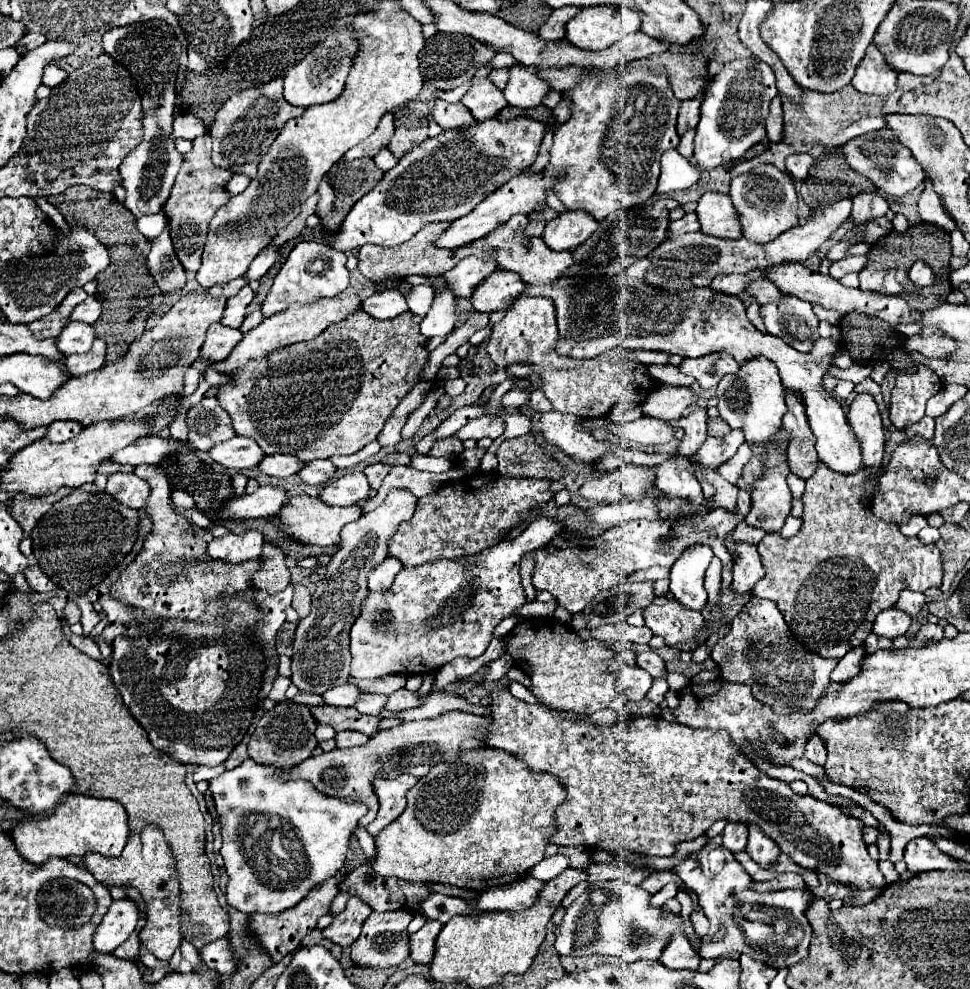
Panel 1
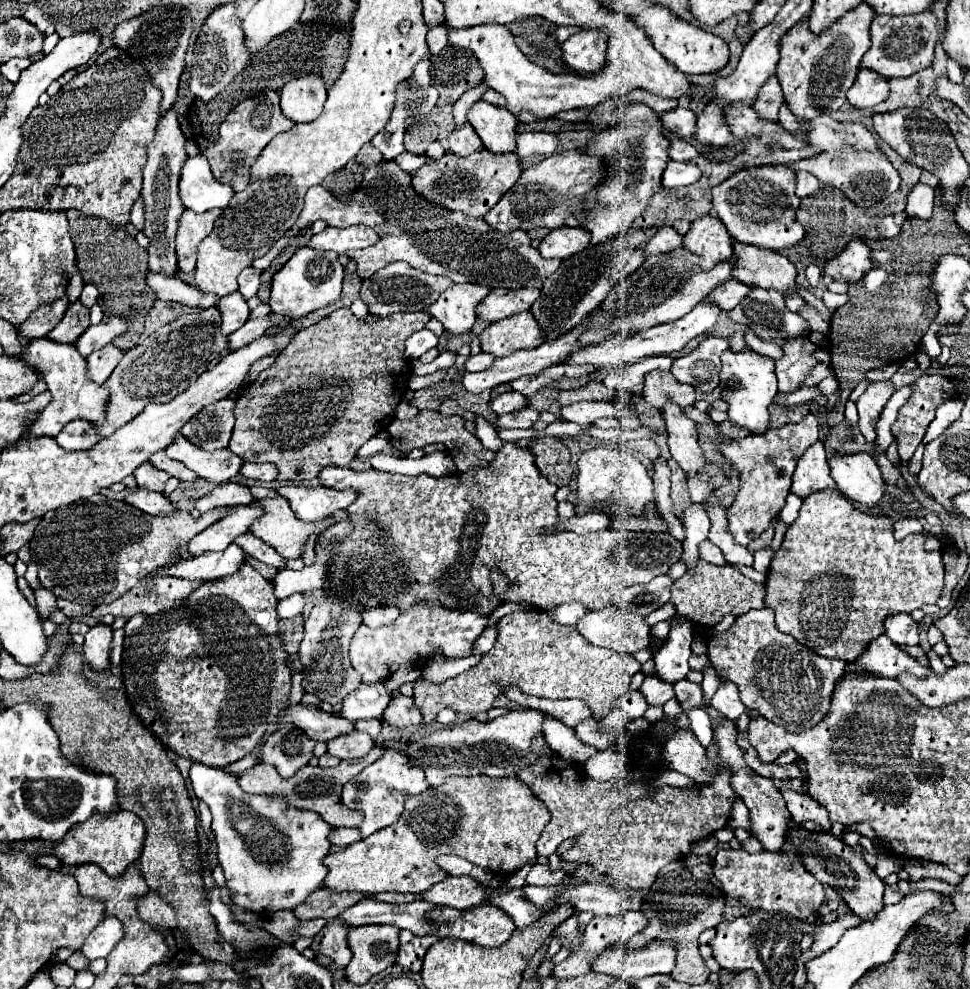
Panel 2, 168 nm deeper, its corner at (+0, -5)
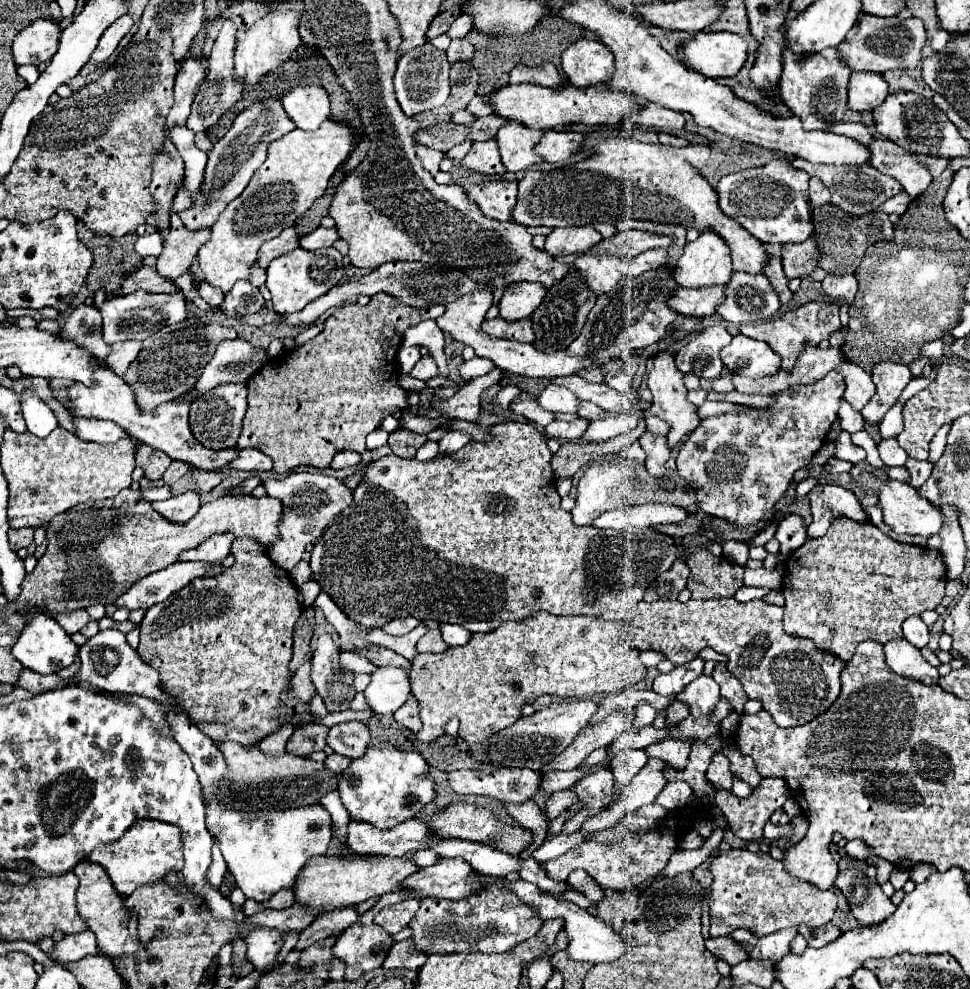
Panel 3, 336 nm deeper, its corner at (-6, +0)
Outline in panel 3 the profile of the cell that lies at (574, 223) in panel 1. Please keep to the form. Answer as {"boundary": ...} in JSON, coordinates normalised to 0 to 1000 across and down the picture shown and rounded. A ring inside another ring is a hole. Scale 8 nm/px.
{"boundary":[[[595,229],[595,231],[572,231],[562,245],[562,253],[576,261],[587,257],[599,257],[613,247],[618,247],[622,239],[611,229]]]}

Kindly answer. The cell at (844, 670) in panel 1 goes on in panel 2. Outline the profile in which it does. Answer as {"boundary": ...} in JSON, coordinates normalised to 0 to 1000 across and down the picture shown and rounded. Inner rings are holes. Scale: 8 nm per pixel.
{"boundary":[[[908,642],[902,648],[898,648],[898,652],[890,658],[890,662],[873,674],[894,676],[906,685],[927,685],[927,680],[956,685],[960,680],[958,674],[947,672],[937,660],[933,660],[927,652],[923,652],[914,642]]]}

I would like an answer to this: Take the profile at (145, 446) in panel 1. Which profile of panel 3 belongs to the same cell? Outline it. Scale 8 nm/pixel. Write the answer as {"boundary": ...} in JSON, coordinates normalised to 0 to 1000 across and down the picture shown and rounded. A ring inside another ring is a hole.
{"boundary":[[[195,471],[195,473],[199,477],[199,489],[201,489],[201,495],[205,499],[211,499],[211,497],[220,495],[230,485],[228,477],[209,477],[209,475],[203,475],[199,471]]]}

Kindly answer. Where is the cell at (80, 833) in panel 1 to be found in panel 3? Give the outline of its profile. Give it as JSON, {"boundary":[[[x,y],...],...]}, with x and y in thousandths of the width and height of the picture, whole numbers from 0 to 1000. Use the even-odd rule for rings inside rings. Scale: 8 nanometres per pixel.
{"boundary":[[[141,829],[137,835],[129,839],[129,843],[123,849],[102,853],[90,868],[110,880],[123,904],[133,906],[145,894],[168,890],[168,886],[174,880],[187,882],[187,841],[182,835],[168,833],[164,829]]]}

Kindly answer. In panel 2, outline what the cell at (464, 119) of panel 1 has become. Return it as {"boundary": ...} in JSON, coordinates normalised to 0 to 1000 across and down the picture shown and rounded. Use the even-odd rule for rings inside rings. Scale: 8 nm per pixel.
{"boundary":[[[479,126],[475,130],[469,130],[463,139],[461,139],[461,145],[463,145],[463,151],[469,155],[469,157],[475,157],[475,159],[481,159],[494,151],[498,151],[498,145],[494,141],[494,137],[490,134],[490,130],[486,126]]]}

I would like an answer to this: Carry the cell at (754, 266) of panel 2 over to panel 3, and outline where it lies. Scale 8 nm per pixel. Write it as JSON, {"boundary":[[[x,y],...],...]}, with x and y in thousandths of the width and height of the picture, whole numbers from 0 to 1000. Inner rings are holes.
{"boundary":[[[622,140],[611,156],[595,166],[572,170],[568,174],[543,172],[535,184],[529,222],[539,229],[601,229],[611,224],[634,226],[634,222],[677,222],[696,224],[706,231],[735,231],[754,251],[756,273],[770,277],[789,277],[793,257],[764,226],[747,218],[739,206],[739,194],[733,186],[692,150],[679,150],[648,140]]]}

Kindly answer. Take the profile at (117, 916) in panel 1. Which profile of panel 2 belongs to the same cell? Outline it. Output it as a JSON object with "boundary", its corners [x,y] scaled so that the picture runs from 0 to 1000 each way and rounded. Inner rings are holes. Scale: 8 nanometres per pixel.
{"boundary":[[[110,927],[106,933],[102,933],[94,945],[88,949],[84,964],[96,972],[102,968],[110,968],[112,962],[123,953],[123,949],[127,947],[127,933],[121,931],[119,927]]]}

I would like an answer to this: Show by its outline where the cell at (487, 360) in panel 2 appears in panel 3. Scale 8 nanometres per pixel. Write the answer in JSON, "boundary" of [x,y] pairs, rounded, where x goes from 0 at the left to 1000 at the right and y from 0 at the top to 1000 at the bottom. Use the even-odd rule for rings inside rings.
{"boundary":[[[490,360],[488,364],[481,364],[481,366],[477,366],[477,368],[473,370],[473,376],[475,376],[477,384],[481,386],[481,384],[486,384],[486,382],[492,382],[492,380],[496,380],[496,378],[504,376],[504,372],[508,372],[508,368],[506,368],[504,364]]]}

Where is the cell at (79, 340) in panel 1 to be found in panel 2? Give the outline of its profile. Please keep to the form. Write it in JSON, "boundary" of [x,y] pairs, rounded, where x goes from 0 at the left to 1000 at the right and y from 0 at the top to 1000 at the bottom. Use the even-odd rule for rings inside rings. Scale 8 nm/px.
{"boundary":[[[112,321],[110,325],[104,325],[102,329],[94,329],[77,347],[79,355],[90,361],[96,355],[112,349],[119,341],[127,339],[137,327],[137,321]]]}

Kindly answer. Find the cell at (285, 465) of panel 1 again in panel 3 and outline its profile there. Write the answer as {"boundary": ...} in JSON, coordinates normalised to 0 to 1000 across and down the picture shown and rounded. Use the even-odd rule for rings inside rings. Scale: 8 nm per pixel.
{"boundary":[[[246,455],[246,463],[240,465],[238,473],[255,475],[255,477],[277,477],[277,475],[281,475],[281,467],[271,457],[265,457],[265,455]]]}

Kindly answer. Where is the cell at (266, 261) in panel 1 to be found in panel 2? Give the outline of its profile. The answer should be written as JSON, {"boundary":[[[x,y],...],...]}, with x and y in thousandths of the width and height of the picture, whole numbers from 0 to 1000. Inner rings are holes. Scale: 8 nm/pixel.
{"boundary":[[[255,270],[253,274],[248,274],[248,278],[244,280],[246,284],[246,296],[253,304],[257,304],[261,298],[265,298],[267,288],[269,288],[269,276],[263,274],[261,270]]]}

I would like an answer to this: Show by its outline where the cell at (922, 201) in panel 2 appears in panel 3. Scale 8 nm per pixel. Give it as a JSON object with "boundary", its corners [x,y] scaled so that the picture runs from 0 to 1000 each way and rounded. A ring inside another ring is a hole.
{"boundary":[[[900,138],[894,150],[898,156],[896,160],[898,168],[902,168],[910,176],[925,180],[931,192],[935,192],[939,200],[945,200],[956,192],[960,184],[960,176],[947,164],[943,164],[941,156],[933,154],[923,144],[904,138]]]}

